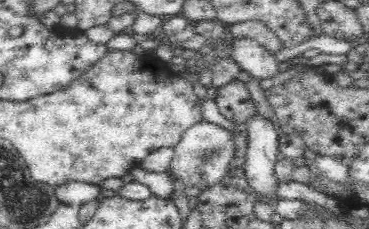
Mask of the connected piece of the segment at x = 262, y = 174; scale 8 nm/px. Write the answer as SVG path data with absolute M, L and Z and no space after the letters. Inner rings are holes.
M258 114L245 123L247 129L247 155L245 175L248 186L254 189L259 198L273 204L278 200L276 189L280 182L274 176L274 165L279 152L279 133L270 119Z

